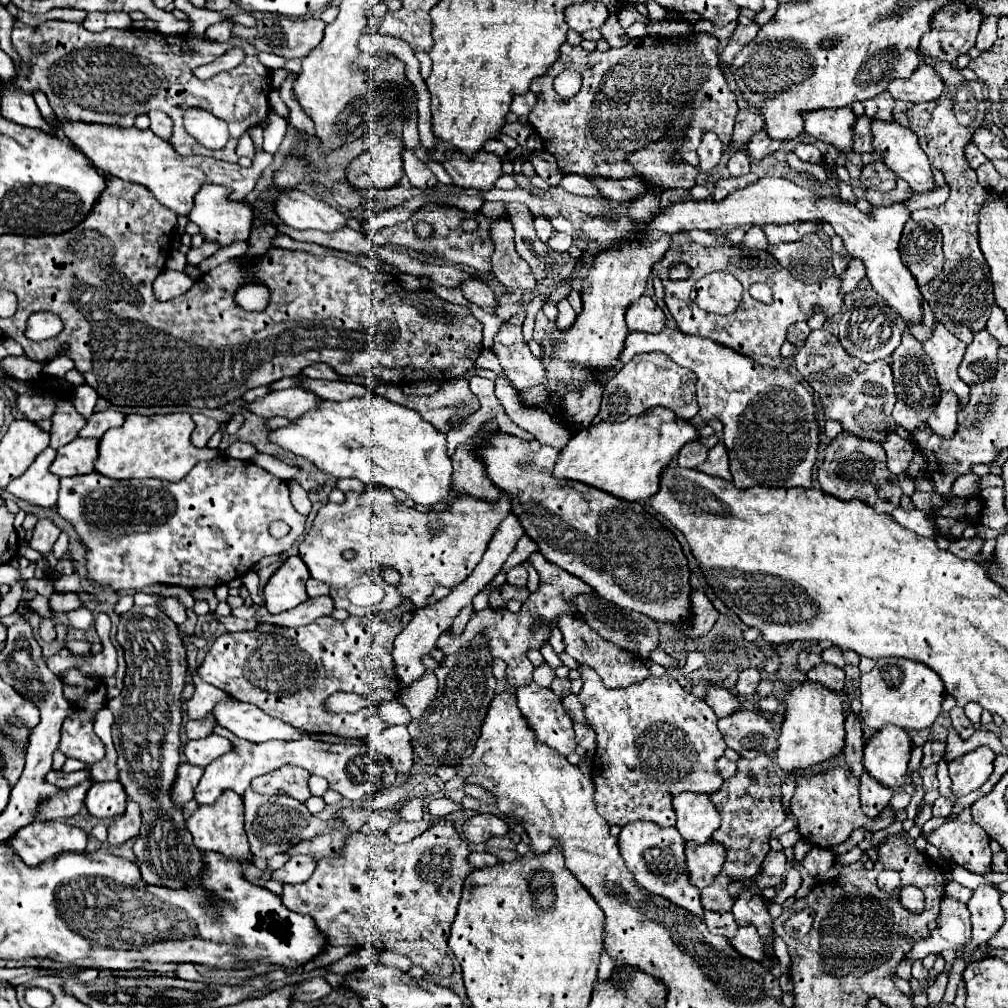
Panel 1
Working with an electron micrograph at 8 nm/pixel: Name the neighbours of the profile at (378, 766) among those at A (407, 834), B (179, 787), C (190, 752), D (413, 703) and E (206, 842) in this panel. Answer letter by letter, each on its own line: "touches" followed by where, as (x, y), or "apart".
A: apart
B: touches (197, 783)
C: touches (224, 753)
D: apart
E: touches (220, 795)

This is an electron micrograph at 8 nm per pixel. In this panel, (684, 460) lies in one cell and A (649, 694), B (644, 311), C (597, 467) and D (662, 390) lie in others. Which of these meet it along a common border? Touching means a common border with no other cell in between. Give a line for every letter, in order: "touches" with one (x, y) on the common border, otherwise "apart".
A: apart
B: apart
C: touches (683, 445)
D: apart

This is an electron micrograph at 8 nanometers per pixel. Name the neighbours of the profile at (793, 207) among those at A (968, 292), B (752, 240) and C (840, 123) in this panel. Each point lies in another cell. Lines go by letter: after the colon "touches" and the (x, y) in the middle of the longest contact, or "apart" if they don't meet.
A: touches (920, 292)
B: touches (754, 224)
C: apart

